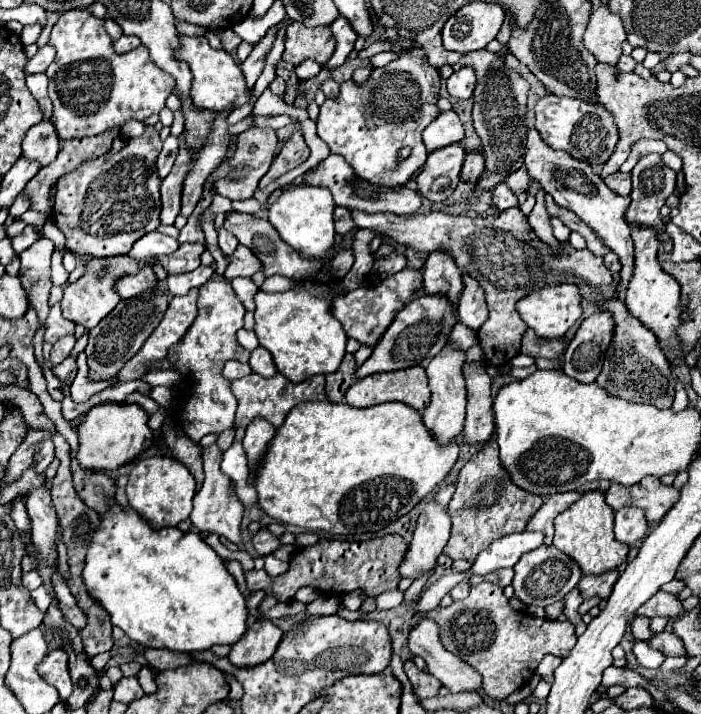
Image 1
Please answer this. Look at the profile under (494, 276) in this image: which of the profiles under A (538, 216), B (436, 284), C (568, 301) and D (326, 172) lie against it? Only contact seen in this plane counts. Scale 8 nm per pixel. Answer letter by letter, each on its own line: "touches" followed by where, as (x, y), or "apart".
A: touches (543, 241)
B: touches (450, 254)
C: touches (527, 294)
D: touches (384, 212)

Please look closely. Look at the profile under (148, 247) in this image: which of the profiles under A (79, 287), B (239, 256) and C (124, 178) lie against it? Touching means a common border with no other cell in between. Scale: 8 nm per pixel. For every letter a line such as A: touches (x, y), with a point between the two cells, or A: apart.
A: touches (134, 260)
B: apart
C: touches (138, 240)

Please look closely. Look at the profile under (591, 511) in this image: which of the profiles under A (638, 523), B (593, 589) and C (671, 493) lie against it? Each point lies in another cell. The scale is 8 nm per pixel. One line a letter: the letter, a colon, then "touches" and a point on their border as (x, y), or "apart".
A: touches (614, 532)
B: touches (601, 573)
C: touches (607, 502)

